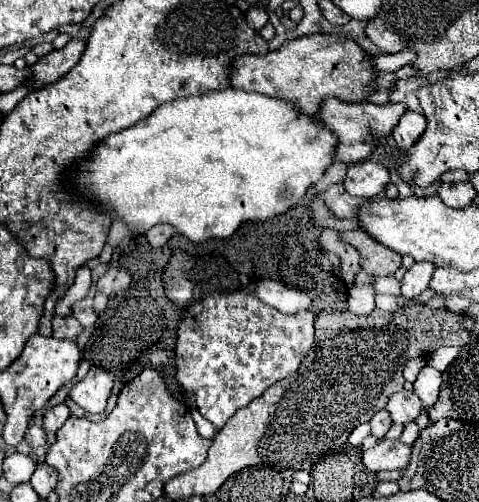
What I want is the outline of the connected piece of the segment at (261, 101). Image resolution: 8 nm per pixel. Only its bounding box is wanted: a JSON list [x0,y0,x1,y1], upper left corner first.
[71,87,337,243]

